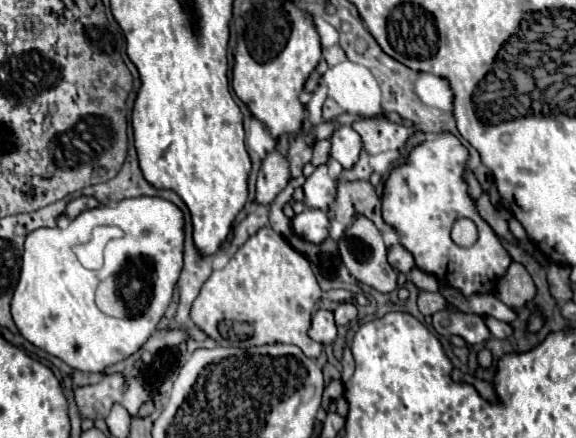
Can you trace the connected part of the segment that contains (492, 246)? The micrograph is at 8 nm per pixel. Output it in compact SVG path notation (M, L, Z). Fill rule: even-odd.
M439 132L433 140L425 140L423 144L415 146L411 150L411 154L407 156L407 162L403 162L401 166L391 170L391 174L385 182L383 198L381 198L383 220L401 234L401 244L413 254L415 266L427 274L437 276L441 284L445 284L453 290L459 290L463 296L471 296L477 292L479 294L493 292L497 282L507 274L507 268L513 262L513 258L507 254L507 250L503 248L503 244L497 238L497 234L493 232L493 228L479 216L477 204L469 194L469 184L465 180L467 160L469 160L469 152L459 142L459 138L455 138L451 132ZM457 218L471 218L477 224L479 238L469 248L461 248L451 240L451 226Z

